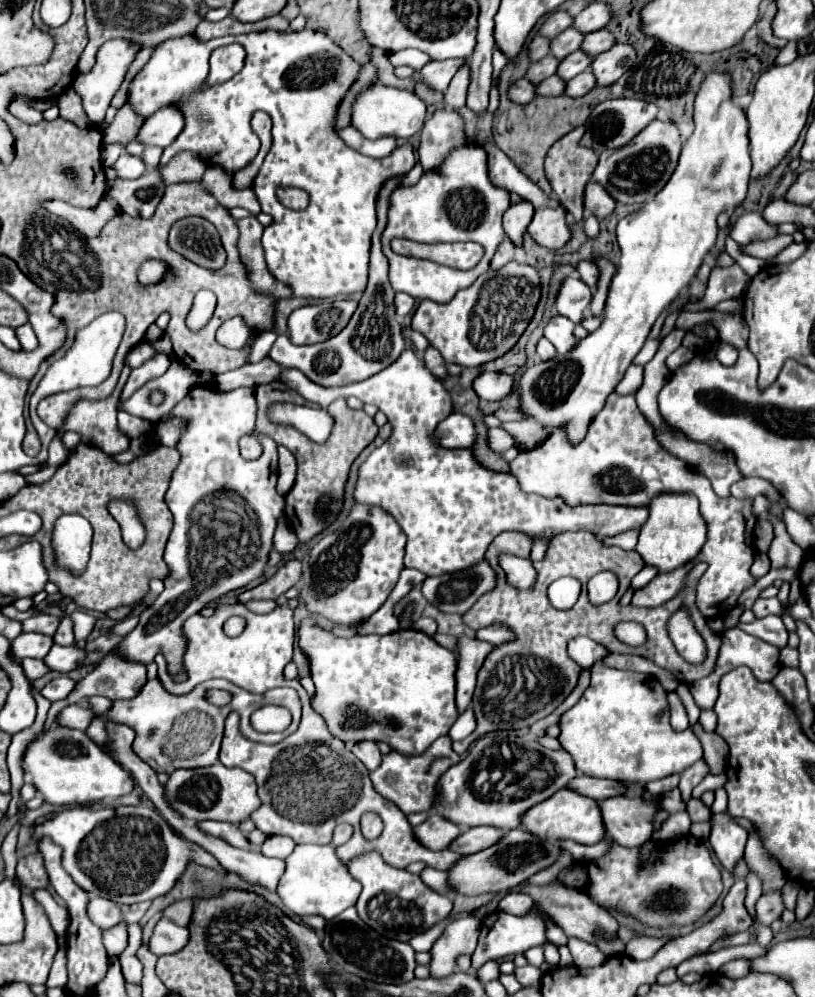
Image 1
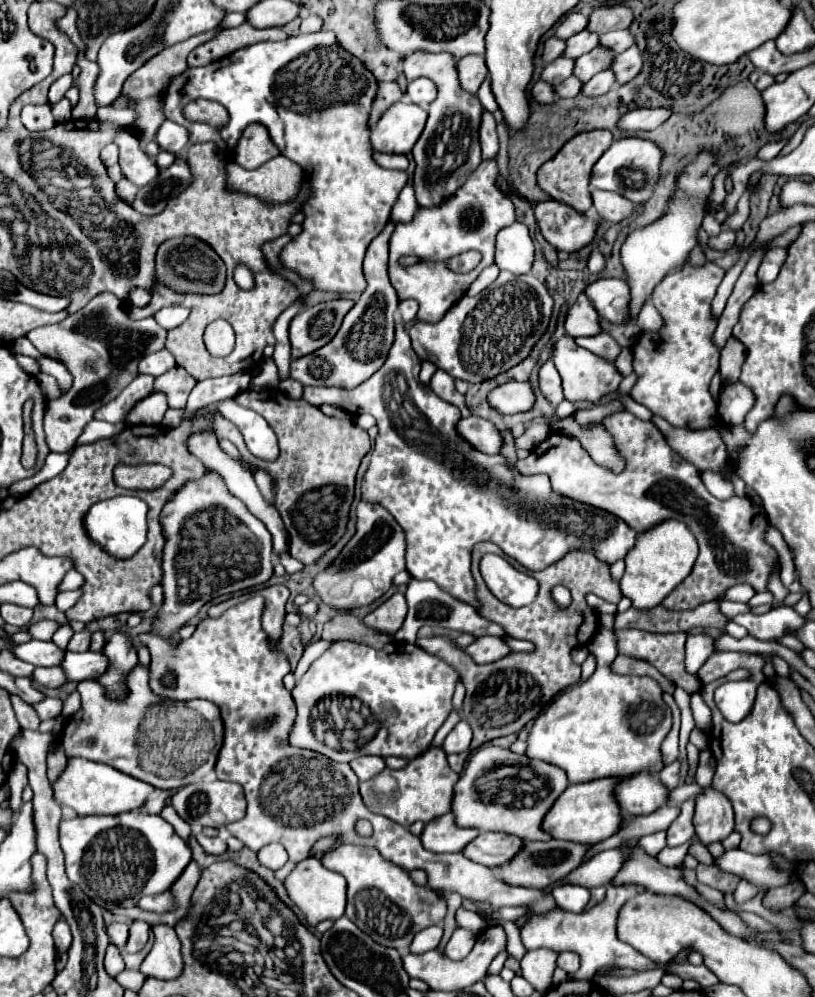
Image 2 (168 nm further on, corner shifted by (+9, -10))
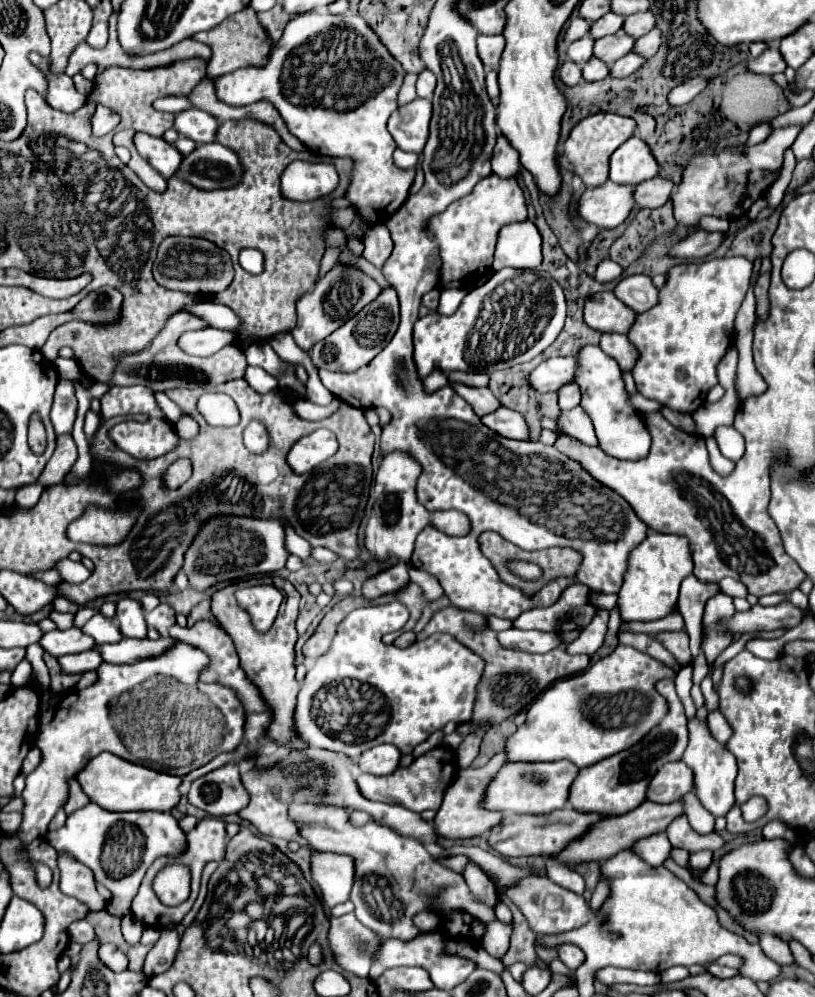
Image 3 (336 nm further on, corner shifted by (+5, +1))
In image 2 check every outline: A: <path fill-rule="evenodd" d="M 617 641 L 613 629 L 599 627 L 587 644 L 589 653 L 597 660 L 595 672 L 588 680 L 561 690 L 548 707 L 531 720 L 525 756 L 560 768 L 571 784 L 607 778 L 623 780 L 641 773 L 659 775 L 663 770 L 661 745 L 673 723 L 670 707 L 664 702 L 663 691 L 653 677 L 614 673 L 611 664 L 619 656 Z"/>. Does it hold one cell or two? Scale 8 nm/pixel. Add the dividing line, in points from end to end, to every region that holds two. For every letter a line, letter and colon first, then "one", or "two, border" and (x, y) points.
A: one

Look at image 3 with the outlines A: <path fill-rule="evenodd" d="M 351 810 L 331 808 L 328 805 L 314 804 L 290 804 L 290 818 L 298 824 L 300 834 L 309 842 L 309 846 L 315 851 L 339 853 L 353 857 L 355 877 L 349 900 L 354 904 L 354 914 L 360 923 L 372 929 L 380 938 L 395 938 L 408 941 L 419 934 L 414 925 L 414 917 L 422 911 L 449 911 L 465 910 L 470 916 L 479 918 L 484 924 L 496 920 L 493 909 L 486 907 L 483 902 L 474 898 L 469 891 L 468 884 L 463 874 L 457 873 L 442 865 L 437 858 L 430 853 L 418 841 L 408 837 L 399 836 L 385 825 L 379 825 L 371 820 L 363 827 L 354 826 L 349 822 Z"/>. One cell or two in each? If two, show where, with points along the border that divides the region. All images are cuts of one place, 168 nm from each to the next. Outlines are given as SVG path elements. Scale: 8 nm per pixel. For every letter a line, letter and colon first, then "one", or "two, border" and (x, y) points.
A: one

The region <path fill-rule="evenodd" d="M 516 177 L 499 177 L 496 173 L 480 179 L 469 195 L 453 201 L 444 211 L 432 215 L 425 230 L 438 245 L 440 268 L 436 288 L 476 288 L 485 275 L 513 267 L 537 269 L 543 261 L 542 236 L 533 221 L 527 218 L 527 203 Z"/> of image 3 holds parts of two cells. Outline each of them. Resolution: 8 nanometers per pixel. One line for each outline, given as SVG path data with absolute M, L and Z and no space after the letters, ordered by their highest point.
M496 173L480 179L469 195L453 201L444 211L432 215L425 230L438 245L440 268L436 288L447 289L476 288L479 280L492 273L491 265L495 253L497 235L507 223L525 221L527 203L516 177L499 177Z
M529 218L503 225L497 235L492 272L503 267L540 268L543 261L541 243L542 236Z

